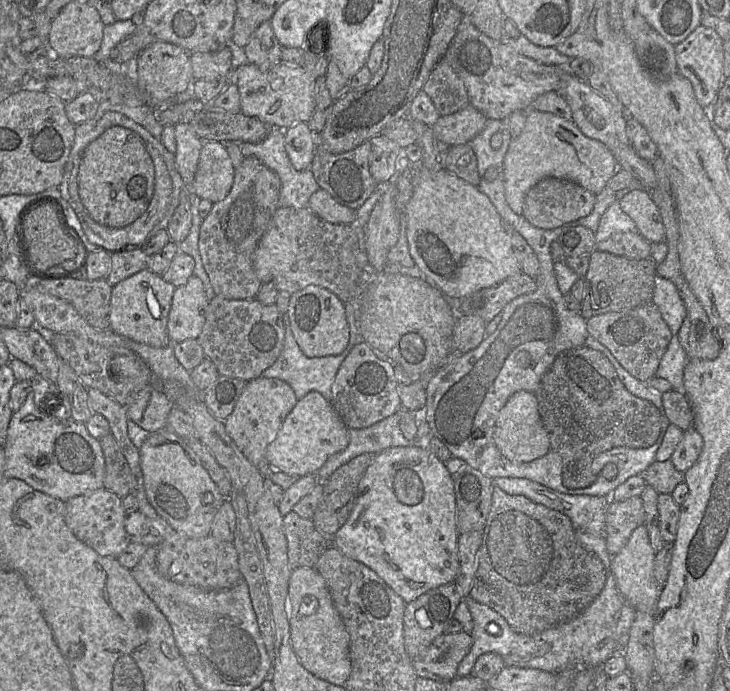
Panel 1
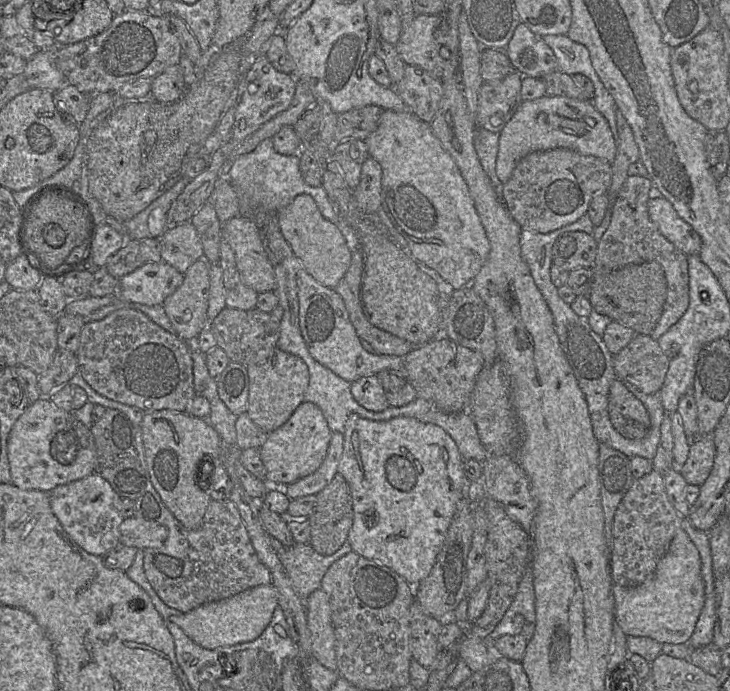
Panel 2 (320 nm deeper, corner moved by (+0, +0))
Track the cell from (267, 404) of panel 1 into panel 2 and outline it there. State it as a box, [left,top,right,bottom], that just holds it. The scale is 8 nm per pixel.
[247,350,309,433]

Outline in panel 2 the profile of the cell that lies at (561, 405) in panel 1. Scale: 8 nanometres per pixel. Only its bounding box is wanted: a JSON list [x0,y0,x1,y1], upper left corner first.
[608,379,650,440]

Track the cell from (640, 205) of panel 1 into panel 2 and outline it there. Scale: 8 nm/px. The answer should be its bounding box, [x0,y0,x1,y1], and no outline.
[647,198,702,256]

